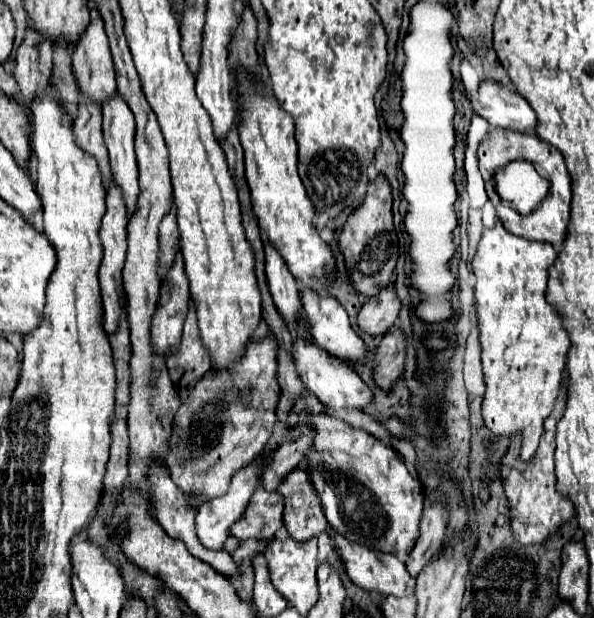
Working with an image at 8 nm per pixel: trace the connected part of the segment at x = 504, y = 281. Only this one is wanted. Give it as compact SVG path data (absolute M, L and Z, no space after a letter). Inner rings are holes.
M495 223L491 231L483 231L471 263L477 277L475 307L487 385L483 421L497 437L523 435L521 461L531 461L537 451L543 423L551 415L561 387L569 349L569 335L561 327L561 317L545 301L547 269L555 259L557 251L549 243L527 241L505 231L501 223Z

